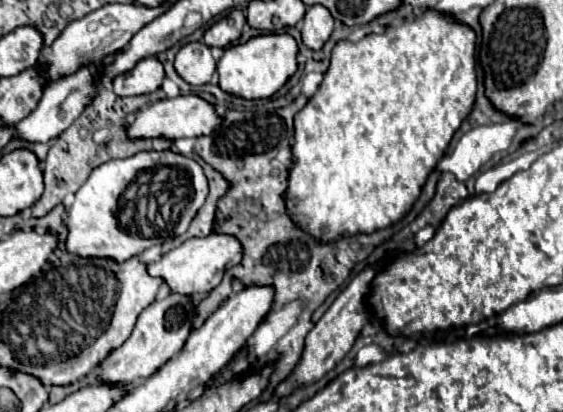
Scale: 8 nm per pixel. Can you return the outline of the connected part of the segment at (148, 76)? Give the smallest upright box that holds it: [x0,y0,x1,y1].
[114,57,164,97]

